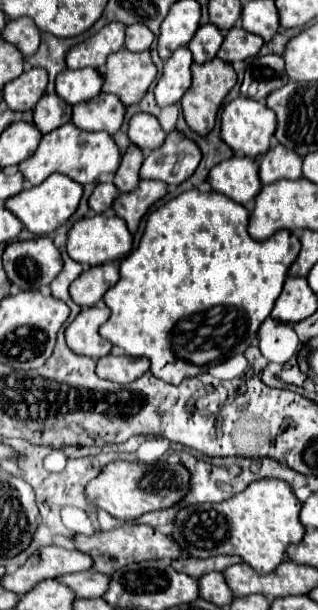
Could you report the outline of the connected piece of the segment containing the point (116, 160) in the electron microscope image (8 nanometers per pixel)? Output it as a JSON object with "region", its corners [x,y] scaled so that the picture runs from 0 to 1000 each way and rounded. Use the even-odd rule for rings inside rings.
{"region":[[[226,202],[195,205],[189,211],[170,211],[164,218],[132,221],[132,231],[101,257],[69,264],[57,270],[57,280],[101,300],[126,303],[157,284],[189,280],[208,284],[220,293],[233,293],[252,303],[302,300],[321,284],[365,284],[365,274],[377,274],[377,251],[352,228],[352,221],[314,215],[314,218],[277,218],[245,211]]]}

